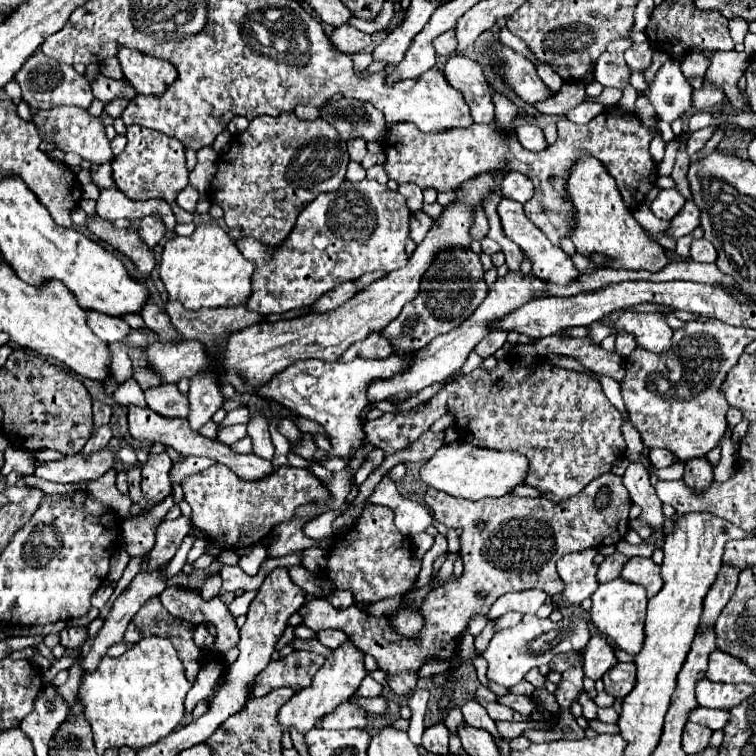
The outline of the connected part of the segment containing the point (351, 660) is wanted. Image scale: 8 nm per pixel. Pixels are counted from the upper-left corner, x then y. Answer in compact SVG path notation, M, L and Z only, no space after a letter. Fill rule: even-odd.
M345 643L345 647L335 649L333 655L329 655L329 659L325 661L325 665L315 673L313 683L301 691L297 691L277 713L277 723L281 725L283 733L289 733L291 729L295 729L297 733L307 733L311 731L317 721L331 713L337 705L341 705L343 701L347 701L361 685L363 677L367 675L365 667L363 667L363 653L353 645L353 643Z

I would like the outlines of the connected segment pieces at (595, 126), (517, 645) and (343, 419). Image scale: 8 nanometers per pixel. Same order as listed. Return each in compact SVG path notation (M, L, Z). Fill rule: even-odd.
M621 107L605 109L587 125L561 119L557 123L557 131L559 137L555 145L539 153L531 153L521 147L515 137L505 143L505 139L493 131L493 125L473 123L467 129L423 133L413 123L395 123L381 143L387 155L383 167L387 177L397 181L397 185L415 183L421 189L435 189L441 193L453 191L465 179L485 171L495 171L501 167L501 163L505 163L505 167L511 171L521 171L533 181L534 195L525 203L525 213L551 239L553 245L559 245L559 237L565 235L565 219L569 219L569 203L565 203L565 175L569 175L573 159L581 155L593 155L605 165L609 175L617 181L621 197L629 209L635 209L643 203L647 191L657 181L657 163L649 155L653 133L637 117L623 111Z
M523 615L521 623L511 629L501 629L489 641L487 649L481 657L487 661L487 677L503 687L517 685L529 669L549 663L557 653L579 651L589 641L587 621L583 617L563 617L559 621L553 619L539 619L537 615Z
M389 355L389 359L383 361L371 361L371 359L355 359L351 363L321 363L319 359L307 359L305 363L293 363L289 365L281 375L275 375L265 387L261 387L259 395L265 399L279 401L283 407L295 411L301 417L307 417L315 423L319 423L331 443L331 449L325 453L321 459L303 459L295 457L295 453L289 453L289 465L293 467L313 467L321 465L333 457L339 459L353 459L357 451L363 451L367 447L367 437L365 437L365 421L363 421L363 411L367 407L367 385L373 379L387 379L389 375L395 375L405 367L405 359L409 355Z

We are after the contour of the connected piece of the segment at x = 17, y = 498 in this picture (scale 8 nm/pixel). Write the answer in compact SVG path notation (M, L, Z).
M22 486L22 487L10 487L6 488L3 493L8 498L10 502L19 503L23 498L27 497L36 487Z

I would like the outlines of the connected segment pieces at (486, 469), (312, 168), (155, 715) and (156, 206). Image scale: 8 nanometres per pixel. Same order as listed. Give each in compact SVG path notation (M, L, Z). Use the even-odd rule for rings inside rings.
M455 441L437 449L437 453L421 467L419 479L437 491L445 491L453 497L463 499L483 499L483 497L501 497L507 495L515 485L523 483L527 471L527 459L517 453L481 449L471 443Z
M281 113L277 117L259 115L249 123L245 133L239 133L231 139L229 149L221 155L217 163L217 175L211 183L211 201L223 209L225 225L235 241L243 237L255 237L265 245L279 245L285 241L297 215L307 203L311 203L311 199L323 191L339 189L339 185L345 181L347 163L347 143L341 141L335 127L323 119L301 121L295 117L295 113Z
M141 639L121 657L103 657L95 671L85 671L79 687L83 715L93 727L97 753L109 747L143 749L169 735L183 719L183 701L191 689L183 663L169 639Z
M109 187L109 189L101 191L101 195L97 199L97 213L107 221L115 221L115 219L135 221L135 219L143 219L145 215L155 215L165 223L169 233L173 233L175 225L177 225L175 215L165 199L131 201L117 187Z

